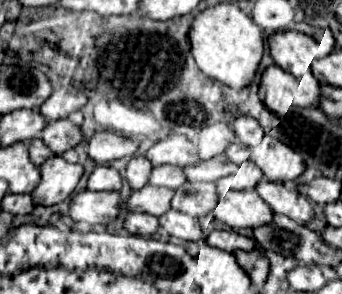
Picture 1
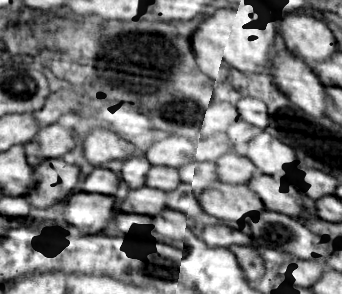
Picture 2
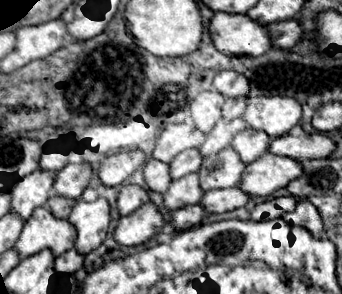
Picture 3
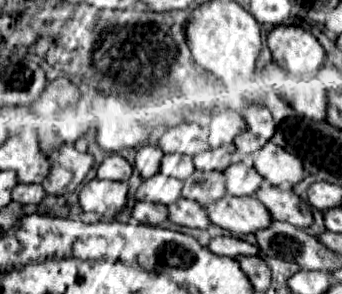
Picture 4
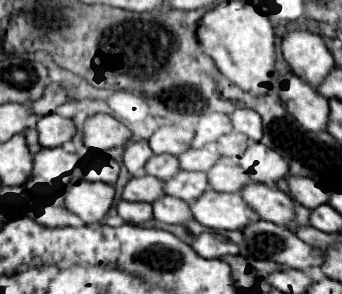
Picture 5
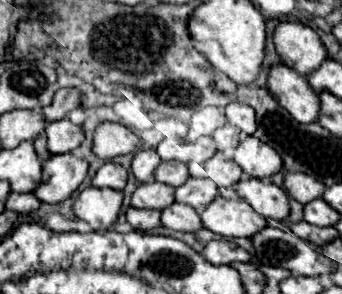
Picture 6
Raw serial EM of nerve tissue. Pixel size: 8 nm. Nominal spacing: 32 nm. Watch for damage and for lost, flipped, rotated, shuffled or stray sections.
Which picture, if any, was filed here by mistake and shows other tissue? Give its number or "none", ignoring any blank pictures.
none

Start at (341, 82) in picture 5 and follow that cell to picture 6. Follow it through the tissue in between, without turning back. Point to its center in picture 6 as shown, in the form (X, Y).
(330, 77)

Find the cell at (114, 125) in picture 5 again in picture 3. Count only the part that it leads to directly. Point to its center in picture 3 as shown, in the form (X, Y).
(114, 171)

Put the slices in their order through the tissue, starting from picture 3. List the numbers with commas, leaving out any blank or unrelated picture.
3, 1, 4, 2, 6, 5

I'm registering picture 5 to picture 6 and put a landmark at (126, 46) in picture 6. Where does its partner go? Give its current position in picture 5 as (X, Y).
(134, 52)

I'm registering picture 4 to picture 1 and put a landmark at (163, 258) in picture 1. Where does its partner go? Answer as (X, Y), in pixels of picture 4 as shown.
(175, 248)

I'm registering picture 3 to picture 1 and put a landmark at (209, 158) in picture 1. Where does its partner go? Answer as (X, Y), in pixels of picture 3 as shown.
(208, 128)

